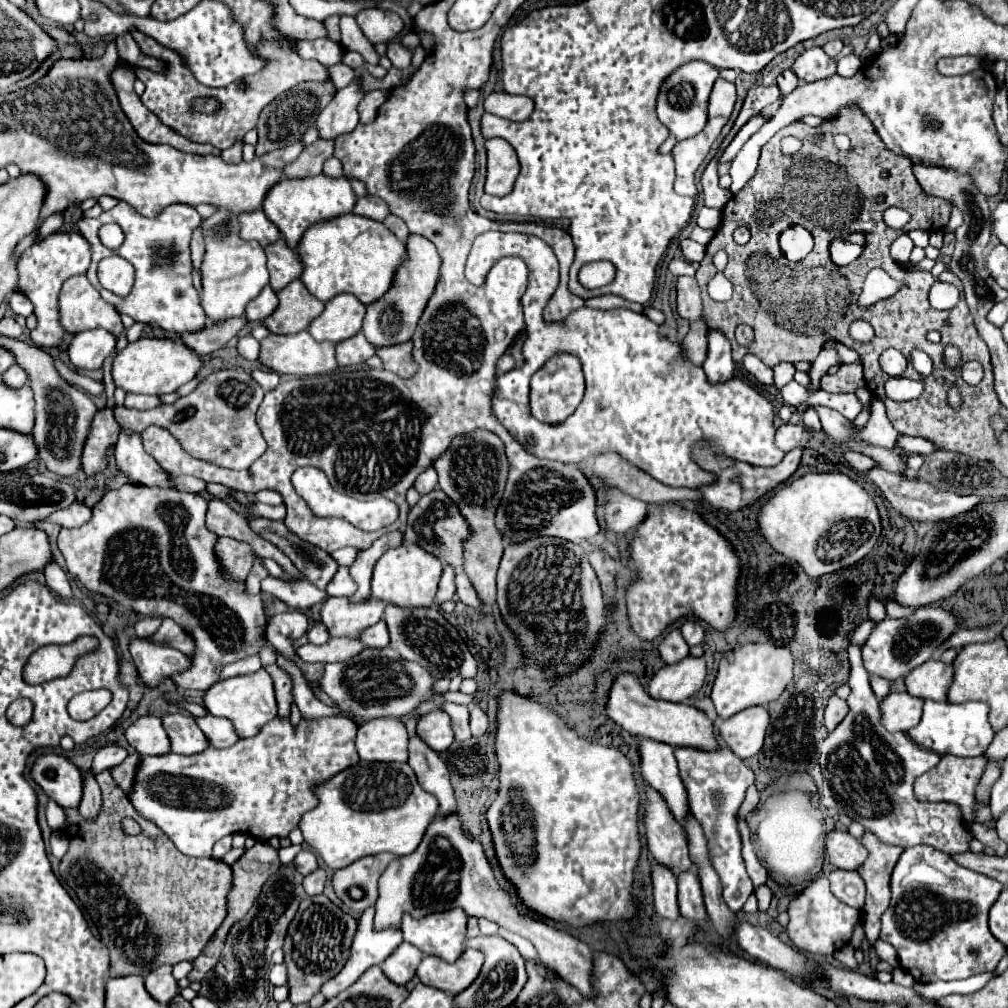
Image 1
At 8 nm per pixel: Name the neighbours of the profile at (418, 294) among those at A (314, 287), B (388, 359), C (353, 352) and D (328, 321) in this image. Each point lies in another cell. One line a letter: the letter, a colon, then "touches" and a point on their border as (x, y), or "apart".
A: touches (394, 276)
B: touches (394, 344)
C: touches (368, 340)
D: touches (363, 317)

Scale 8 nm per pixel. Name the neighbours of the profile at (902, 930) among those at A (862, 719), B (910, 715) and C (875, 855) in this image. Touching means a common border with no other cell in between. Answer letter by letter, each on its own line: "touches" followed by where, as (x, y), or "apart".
A: touches (930, 846)
B: apart
C: touches (890, 892)

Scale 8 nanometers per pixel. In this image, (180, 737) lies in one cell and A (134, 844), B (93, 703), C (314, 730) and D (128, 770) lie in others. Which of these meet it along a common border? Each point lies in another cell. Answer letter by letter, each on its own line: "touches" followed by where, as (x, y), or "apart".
A: apart
B: apart
C: touches (190, 754)
D: apart

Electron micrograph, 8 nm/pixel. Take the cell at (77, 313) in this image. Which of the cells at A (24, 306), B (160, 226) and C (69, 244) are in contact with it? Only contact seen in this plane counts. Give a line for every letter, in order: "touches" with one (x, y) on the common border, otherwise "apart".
A: apart
B: touches (101, 295)
C: touches (58, 299)

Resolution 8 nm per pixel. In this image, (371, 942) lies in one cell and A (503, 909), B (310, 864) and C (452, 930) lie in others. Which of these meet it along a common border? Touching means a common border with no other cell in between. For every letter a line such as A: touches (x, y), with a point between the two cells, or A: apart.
A: touches (373, 921)
B: apart
C: touches (401, 934)

